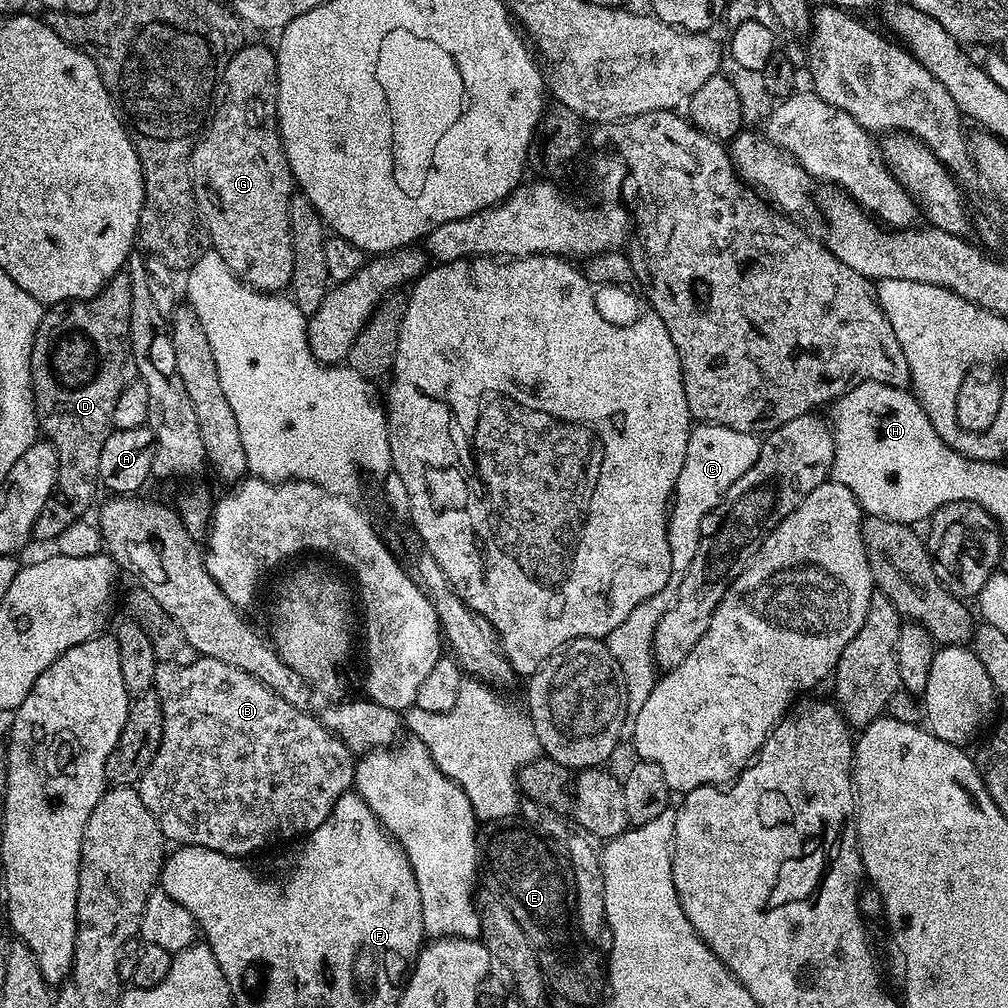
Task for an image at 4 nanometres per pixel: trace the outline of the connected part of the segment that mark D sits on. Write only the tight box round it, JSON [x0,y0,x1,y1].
[32,270,136,542]

